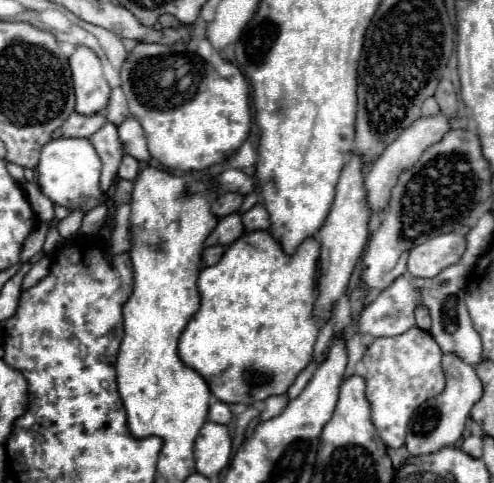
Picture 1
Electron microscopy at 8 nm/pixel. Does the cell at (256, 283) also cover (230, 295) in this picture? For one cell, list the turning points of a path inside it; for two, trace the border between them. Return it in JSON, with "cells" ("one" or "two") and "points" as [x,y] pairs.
{"cells":"one","points":[[232,292]]}

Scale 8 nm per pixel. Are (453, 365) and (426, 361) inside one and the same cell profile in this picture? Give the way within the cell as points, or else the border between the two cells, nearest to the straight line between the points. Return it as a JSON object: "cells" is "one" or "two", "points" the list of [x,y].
{"cells":"two","points":[[419,412],[421,406],[427,403],[427,400],[440,395],[445,389],[446,380],[442,367],[443,354]]}

